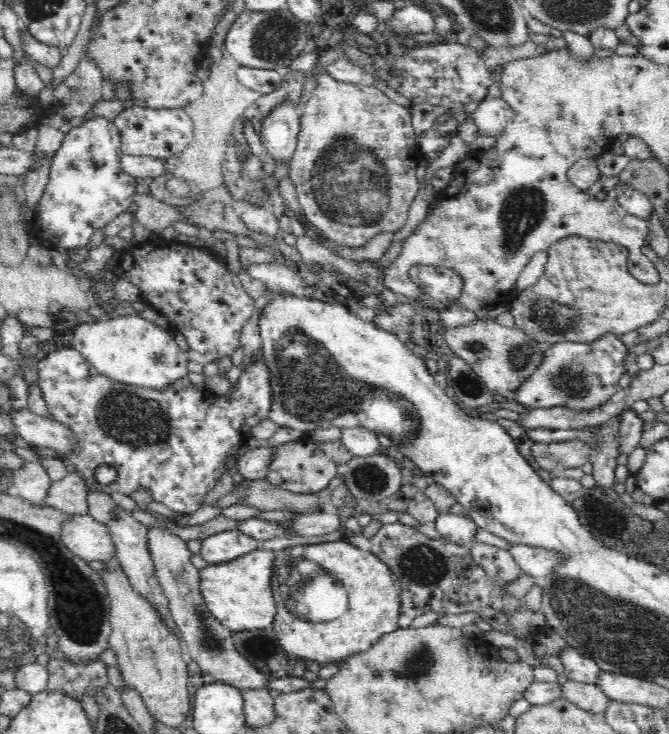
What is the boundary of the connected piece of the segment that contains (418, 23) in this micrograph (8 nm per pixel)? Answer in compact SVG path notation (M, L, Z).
M408 1L404 8L396 10L387 26L402 34L412 34L412 32L426 34L434 30L434 18L424 6Z

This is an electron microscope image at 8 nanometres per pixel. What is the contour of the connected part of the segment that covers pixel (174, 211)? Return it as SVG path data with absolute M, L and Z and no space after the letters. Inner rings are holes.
M136 194L134 205L138 206L136 208L136 218L140 218L144 228L151 230L153 234L177 222L193 225L197 228L201 227L197 226L195 222L191 222L182 213L181 208L165 204L151 195Z

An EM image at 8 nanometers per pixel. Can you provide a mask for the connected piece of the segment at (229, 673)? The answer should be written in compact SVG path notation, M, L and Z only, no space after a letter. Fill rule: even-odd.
M151 527L148 531L148 547L156 577L169 600L170 611L174 617L174 623L178 625L181 638L184 639L192 660L199 664L202 671L214 676L216 682L230 684L230 686L244 690L268 689L269 680L253 664L250 664L242 654L234 647L232 631L218 623L216 618L206 609L204 599L200 591L199 571L191 564L191 552L187 542L179 536L166 531L164 527Z

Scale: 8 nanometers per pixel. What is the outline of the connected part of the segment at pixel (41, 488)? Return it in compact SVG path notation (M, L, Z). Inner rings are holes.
M26 461L13 474L14 493L38 506L45 504L52 483L47 470L34 462Z

